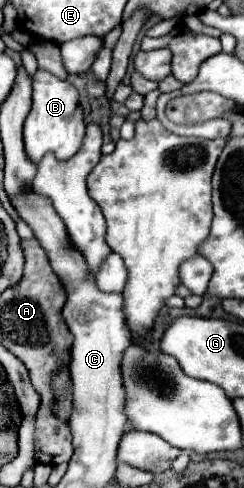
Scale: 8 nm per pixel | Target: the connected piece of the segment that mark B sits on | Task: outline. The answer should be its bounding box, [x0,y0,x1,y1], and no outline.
[23,70,85,162]

